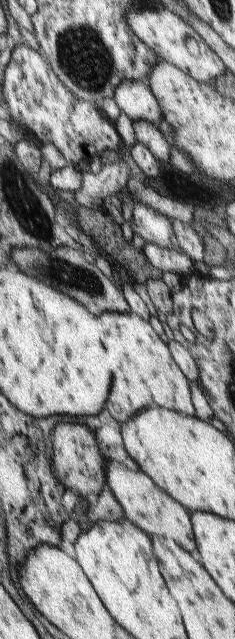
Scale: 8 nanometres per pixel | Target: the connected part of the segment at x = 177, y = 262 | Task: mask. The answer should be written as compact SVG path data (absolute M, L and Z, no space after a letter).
M144 243L142 253L149 265L161 273L175 273L179 277L190 276L195 273L193 261L183 254L181 249L176 252L155 244Z

